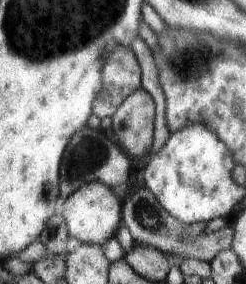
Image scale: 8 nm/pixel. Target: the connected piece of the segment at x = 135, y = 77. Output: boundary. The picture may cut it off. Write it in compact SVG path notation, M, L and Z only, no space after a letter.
M131 46L115 49L102 71L102 93L94 101L94 114L99 119L113 117L123 100L141 88L141 67Z

